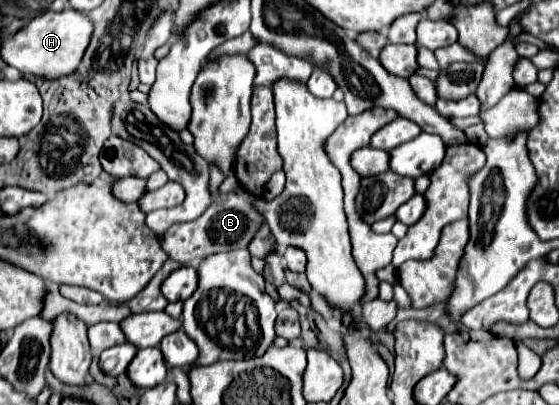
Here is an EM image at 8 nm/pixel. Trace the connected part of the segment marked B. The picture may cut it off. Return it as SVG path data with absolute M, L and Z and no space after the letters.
M238 184L232 192L220 194L200 218L186 224L174 224L172 228L168 228L166 234L162 236L164 252L176 262L180 264L184 262L184 266L186 264L194 266L212 254L228 252L236 248L248 248L248 242L252 242L256 230L260 230L260 226L264 224L264 216L254 208L254 202L256 196L248 194L248 190L244 190Z

